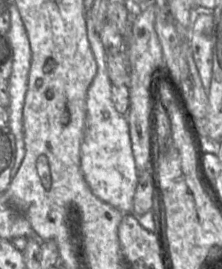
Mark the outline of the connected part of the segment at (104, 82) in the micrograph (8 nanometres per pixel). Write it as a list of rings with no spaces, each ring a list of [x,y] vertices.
[[[87,25],[87,36],[97,63],[97,74],[86,97],[85,136],[80,149],[81,170],[95,196],[123,214],[132,213],[139,175],[132,152],[127,116],[120,114],[113,105],[107,55],[100,35],[95,29],[93,35],[92,25]]]

